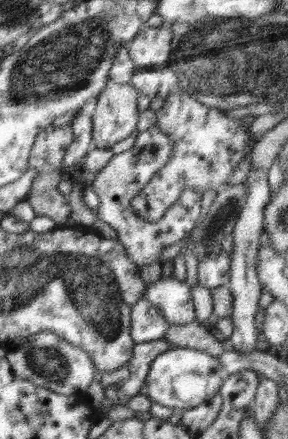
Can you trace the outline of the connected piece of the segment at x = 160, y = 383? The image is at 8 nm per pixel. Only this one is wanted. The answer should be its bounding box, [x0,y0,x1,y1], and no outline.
[143,348,224,410]

